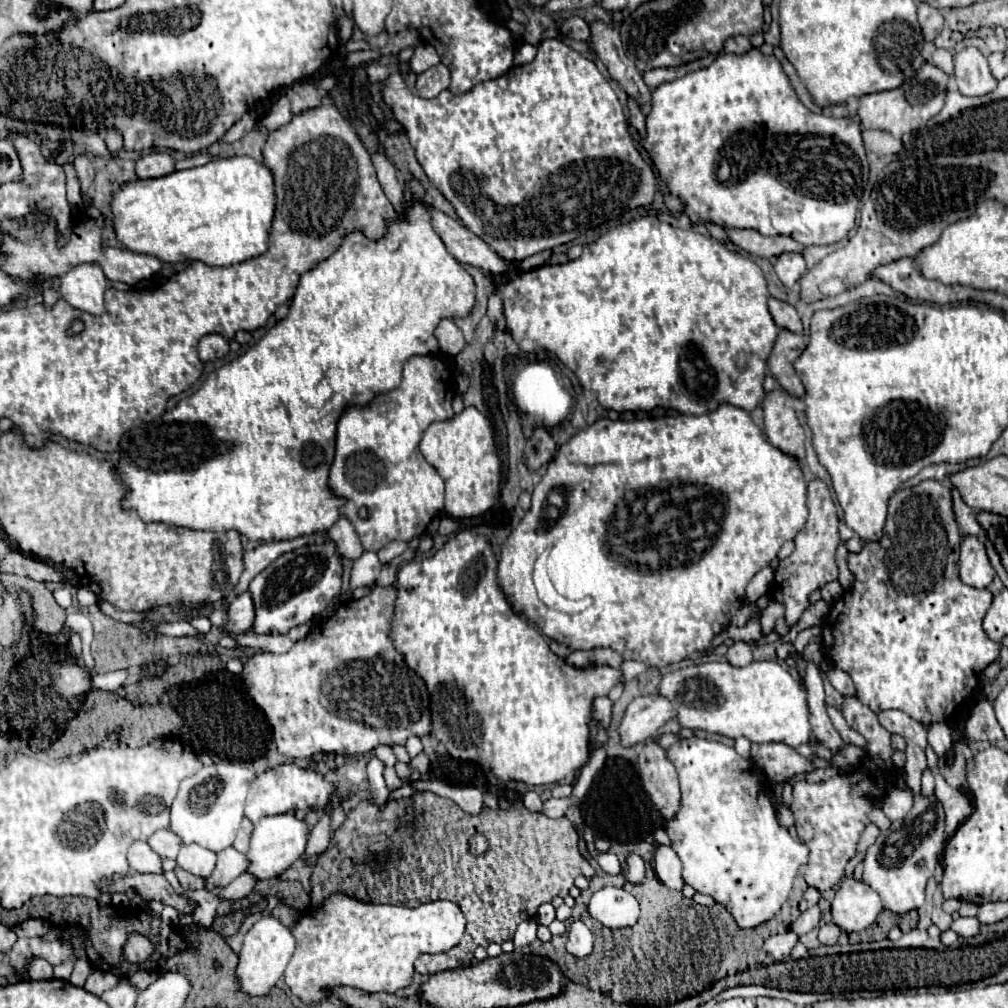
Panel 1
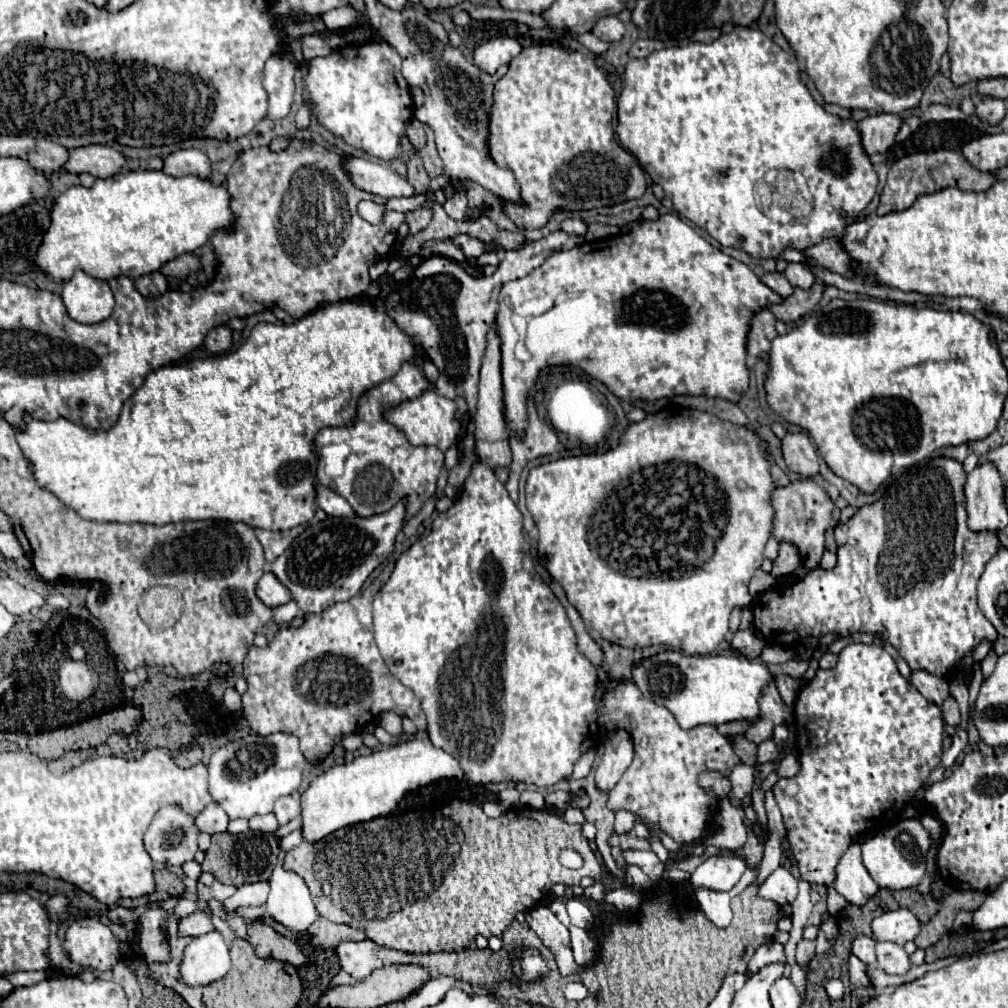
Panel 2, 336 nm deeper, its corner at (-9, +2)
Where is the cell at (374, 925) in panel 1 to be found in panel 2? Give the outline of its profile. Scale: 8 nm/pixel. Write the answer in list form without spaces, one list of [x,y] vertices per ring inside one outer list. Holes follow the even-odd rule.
[[[358,940],[358,942],[342,942],[336,946],[336,954],[340,958],[340,966],[346,974],[350,974],[354,980],[364,980],[372,970],[378,970],[380,966],[386,966],[380,962],[378,950],[382,950],[372,940]]]

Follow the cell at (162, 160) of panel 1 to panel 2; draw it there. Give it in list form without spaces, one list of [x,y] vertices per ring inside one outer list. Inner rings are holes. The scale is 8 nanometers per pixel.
[[[176,150],[176,152],[168,154],[164,158],[162,172],[168,176],[174,176],[174,178],[182,178],[188,174],[210,178],[210,174],[212,174],[210,160],[200,150]]]

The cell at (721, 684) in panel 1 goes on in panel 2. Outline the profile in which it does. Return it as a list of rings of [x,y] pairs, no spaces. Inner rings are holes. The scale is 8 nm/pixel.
[[[662,652],[642,660],[632,670],[632,682],[646,698],[666,706],[682,728],[698,724],[724,724],[736,720],[756,720],[758,700],[772,682],[772,672],[764,662],[752,662],[738,654],[728,656],[688,656],[682,652]]]

